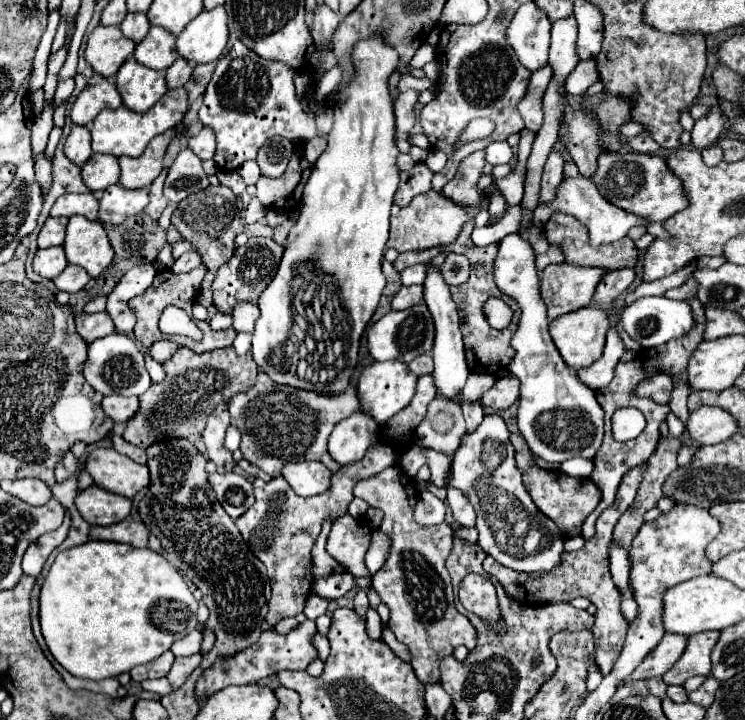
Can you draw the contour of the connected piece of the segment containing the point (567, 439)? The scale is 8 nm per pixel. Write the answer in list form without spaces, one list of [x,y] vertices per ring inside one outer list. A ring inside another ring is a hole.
[[[518,233],[506,235],[498,245],[494,259],[494,283],[520,305],[518,329],[512,337],[516,355],[508,365],[510,373],[520,379],[518,399],[518,429],[526,439],[532,453],[548,463],[562,463],[572,457],[594,459],[604,437],[604,411],[596,403],[596,395],[586,387],[560,359],[552,337],[548,335],[546,305],[540,295],[540,273],[534,263],[536,255],[532,245]]]

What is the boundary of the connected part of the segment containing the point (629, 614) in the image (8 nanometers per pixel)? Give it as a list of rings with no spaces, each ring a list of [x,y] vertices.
[[[624,597],[621,602],[621,611],[628,622],[632,622],[638,614],[638,605],[632,597]]]

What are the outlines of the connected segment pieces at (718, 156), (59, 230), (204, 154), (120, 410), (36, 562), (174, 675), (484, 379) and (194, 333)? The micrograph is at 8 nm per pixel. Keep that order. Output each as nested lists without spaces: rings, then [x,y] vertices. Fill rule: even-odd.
[[[708,147],[708,149],[704,149],[702,151],[702,159],[704,159],[704,163],[706,165],[718,165],[720,161],[722,161],[722,151],[720,151],[720,147]]]
[[[48,217],[38,235],[38,249],[62,245],[66,235],[66,223],[68,223],[66,217]]]
[[[204,127],[198,135],[190,137],[188,147],[200,157],[200,159],[212,159],[216,151],[216,137],[210,127]]]
[[[106,395],[102,401],[104,413],[114,423],[126,423],[138,407],[138,397],[120,397],[120,395]]]
[[[66,517],[64,523],[56,531],[50,531],[50,533],[42,535],[40,539],[36,539],[36,543],[32,543],[28,547],[28,551],[24,553],[24,561],[22,561],[24,573],[28,573],[32,577],[38,577],[46,559],[48,559],[48,555],[66,539],[68,529],[70,529],[70,519]]]
[[[196,653],[196,655],[192,655],[192,657],[178,657],[178,659],[174,661],[170,673],[166,675],[174,691],[180,689],[182,683],[188,679],[188,675],[196,669],[196,665],[200,665],[200,659],[202,659],[202,655]]]
[[[472,373],[464,385],[464,393],[466,393],[466,399],[472,403],[476,399],[482,397],[482,393],[486,393],[488,389],[492,389],[492,385],[496,383],[496,377],[494,375],[476,375]]]
[[[168,306],[163,311],[160,317],[160,331],[166,335],[184,335],[194,341],[202,339],[202,331],[196,327],[192,317],[176,306]]]

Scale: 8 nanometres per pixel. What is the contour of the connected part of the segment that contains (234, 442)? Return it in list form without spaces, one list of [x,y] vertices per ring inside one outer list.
[[[230,425],[227,429],[224,445],[227,449],[234,452],[239,449],[241,440],[241,432],[234,425]]]

